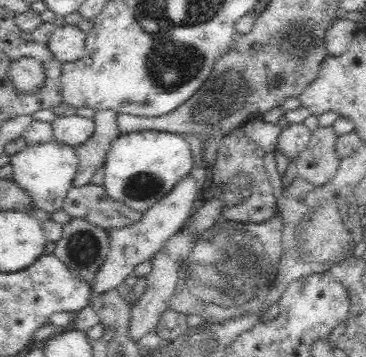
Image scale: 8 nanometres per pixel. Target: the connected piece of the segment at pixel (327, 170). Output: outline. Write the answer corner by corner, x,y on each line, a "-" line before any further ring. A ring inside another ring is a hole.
332,126
318,127
310,136
309,145
296,160
297,176
314,186
327,184
340,164
336,154
337,133

